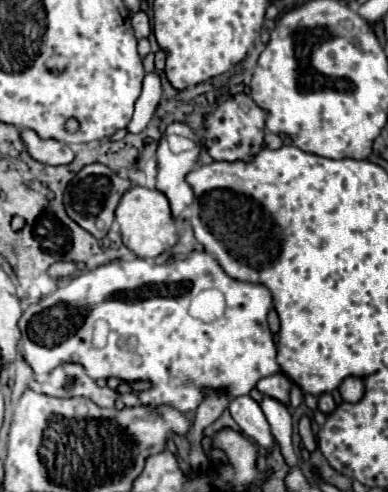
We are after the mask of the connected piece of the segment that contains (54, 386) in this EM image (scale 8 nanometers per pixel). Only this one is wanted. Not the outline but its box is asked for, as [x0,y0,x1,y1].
[42,364,120,408]

